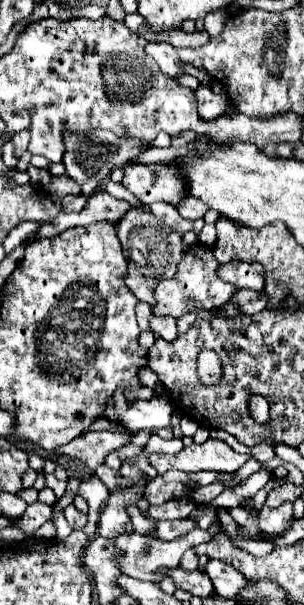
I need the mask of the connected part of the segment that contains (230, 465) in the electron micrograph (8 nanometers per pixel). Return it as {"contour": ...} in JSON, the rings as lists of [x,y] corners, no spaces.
{"contour":[[[210,438],[204,444],[190,444],[184,446],[178,454],[150,454],[148,462],[156,468],[158,474],[172,470],[180,472],[200,472],[200,470],[216,470],[216,472],[236,472],[250,454],[238,454],[234,452],[226,442]]]}

